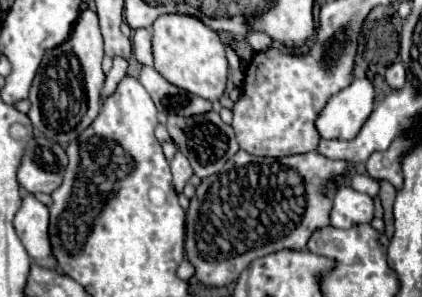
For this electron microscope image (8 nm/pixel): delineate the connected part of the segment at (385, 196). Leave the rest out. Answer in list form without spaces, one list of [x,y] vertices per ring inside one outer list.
[[[380,181],[380,201],[384,207],[384,223],[386,223],[386,235],[392,237],[394,233],[394,217],[392,217],[392,205],[396,199],[396,187],[390,181]]]

